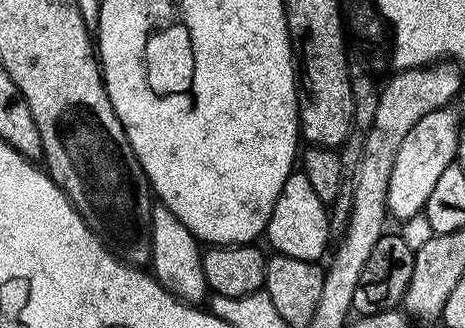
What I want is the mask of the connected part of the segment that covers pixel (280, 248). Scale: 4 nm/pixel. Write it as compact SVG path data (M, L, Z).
M302 169L291 171L288 181L284 181L284 189L280 189L280 197L276 197L276 209L272 209L264 239L274 246L273 250L277 254L296 257L296 261L309 263L318 263L326 246L332 243L327 204L322 203L316 195Z

